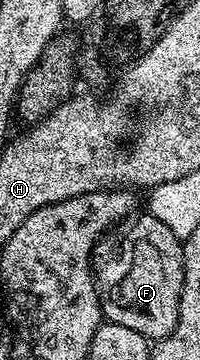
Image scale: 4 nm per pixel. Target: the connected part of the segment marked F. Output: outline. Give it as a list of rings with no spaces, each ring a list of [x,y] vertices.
[[[150,214],[138,216],[126,225],[123,249],[100,268],[98,265],[99,303],[110,323],[129,326],[129,330],[137,330],[148,342],[154,342],[168,336],[177,326],[183,289],[183,246],[165,222]]]

